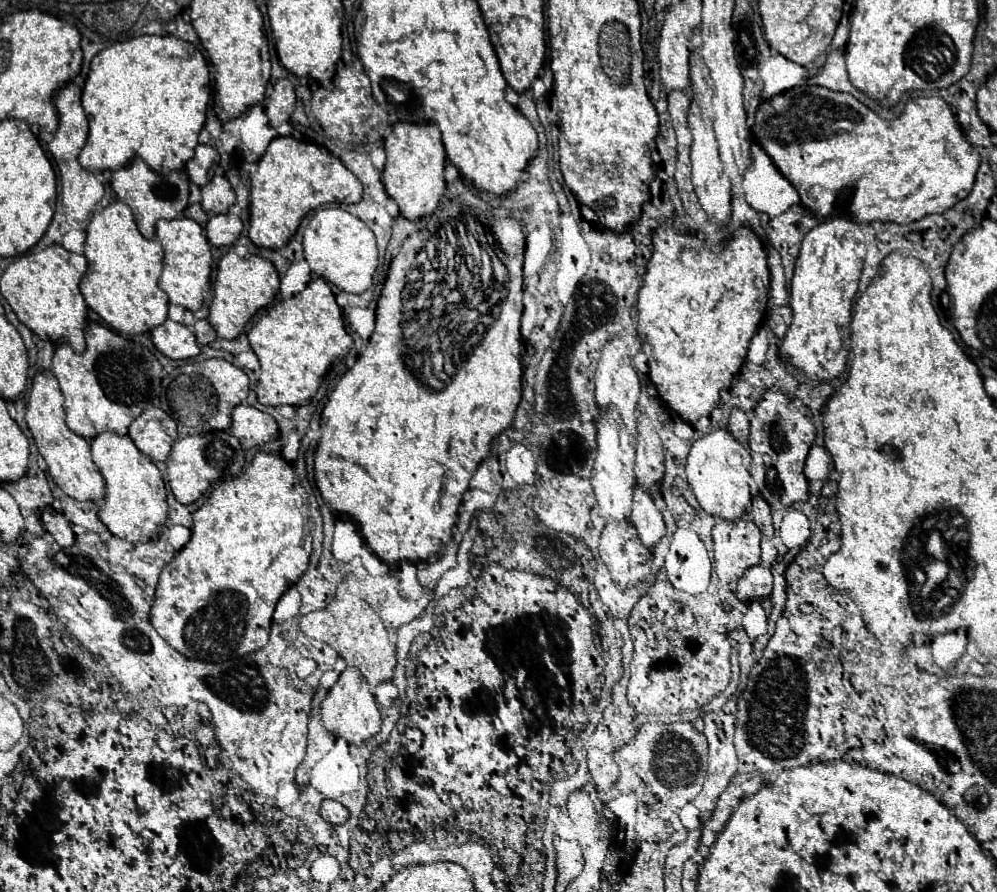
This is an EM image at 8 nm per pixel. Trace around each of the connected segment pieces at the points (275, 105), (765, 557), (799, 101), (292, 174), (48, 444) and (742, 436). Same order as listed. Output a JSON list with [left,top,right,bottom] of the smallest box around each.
[[264,79,296,127],[760,537,778,565],[752,83,980,223],[248,135,360,247],[26,369,106,501],[728,407,750,443]]

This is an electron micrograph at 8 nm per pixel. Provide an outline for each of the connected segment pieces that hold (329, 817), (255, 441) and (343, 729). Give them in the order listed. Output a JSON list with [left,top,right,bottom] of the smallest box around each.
[[320,799,350,825],[230,403,278,449],[322,667,380,745]]

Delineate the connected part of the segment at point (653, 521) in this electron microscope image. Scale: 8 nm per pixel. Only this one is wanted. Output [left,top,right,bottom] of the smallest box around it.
[628,485,666,547]

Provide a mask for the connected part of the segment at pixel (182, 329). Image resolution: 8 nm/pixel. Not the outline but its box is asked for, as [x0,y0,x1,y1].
[150,319,200,359]

